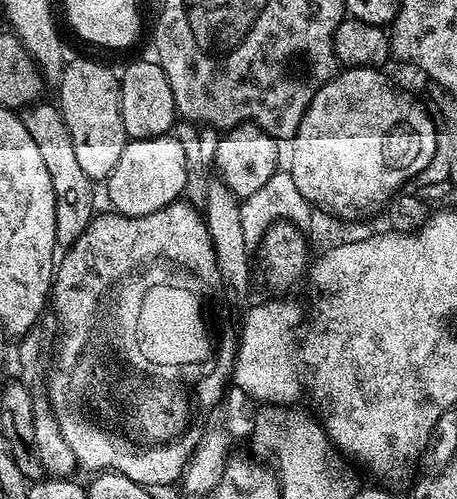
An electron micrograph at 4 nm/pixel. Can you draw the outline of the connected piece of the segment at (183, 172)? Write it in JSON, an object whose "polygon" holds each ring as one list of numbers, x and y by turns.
{"polygon":[[172,133,159,135,153,139,134,139,122,149,118,165,108,175,107,206,126,217,142,217,154,213,164,206,175,203,184,194,190,170,186,161,185,150]]}

